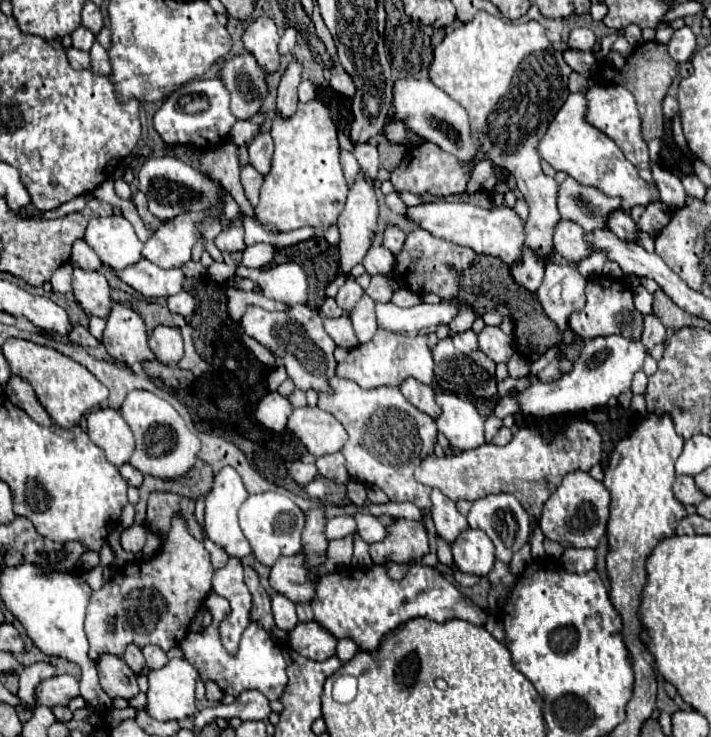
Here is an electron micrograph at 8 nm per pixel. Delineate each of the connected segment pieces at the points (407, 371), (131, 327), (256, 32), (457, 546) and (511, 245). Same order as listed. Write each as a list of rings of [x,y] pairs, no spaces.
[[[378,328],[376,336],[350,350],[348,358],[338,364],[336,374],[340,378],[354,380],[362,388],[376,388],[376,386],[400,386],[404,378],[414,376],[422,384],[432,384],[434,380],[434,360],[428,348],[426,336],[402,336],[384,328]]]
[[[122,304],[112,306],[112,312],[106,320],[102,344],[114,360],[128,366],[154,360],[154,354],[148,348],[148,336],[142,318],[132,308]]]
[[[270,18],[254,20],[244,32],[244,46],[254,54],[258,64],[264,66],[268,72],[274,72],[280,62],[278,40],[280,36],[276,24]]]
[[[468,528],[458,536],[458,540],[452,544],[454,564],[468,574],[474,576],[486,576],[496,562],[492,540],[482,530]]]
[[[422,202],[418,206],[406,208],[406,218],[416,222],[420,228],[430,232],[436,238],[472,248],[476,254],[496,256],[508,266],[520,262],[522,246],[524,246],[524,222],[512,208],[490,208],[484,210],[480,206],[468,202]]]

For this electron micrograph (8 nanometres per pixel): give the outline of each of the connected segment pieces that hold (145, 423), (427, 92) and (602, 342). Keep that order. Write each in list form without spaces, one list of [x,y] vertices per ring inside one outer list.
[[[132,390],[126,396],[120,412],[136,438],[136,450],[130,458],[134,468],[138,468],[142,474],[158,478],[182,478],[188,470],[192,470],[200,450],[200,440],[190,432],[172,404],[148,390]]]
[[[396,80],[394,82],[394,100],[392,100],[392,116],[402,120],[414,134],[436,142],[442,150],[458,156],[462,162],[472,160],[478,154],[478,146],[470,136],[470,124],[466,110],[454,102],[444,90],[434,86],[430,80]]]
[[[620,334],[612,336],[600,336],[594,340],[588,340],[582,348],[580,358],[574,362],[574,368],[570,374],[562,374],[562,378],[554,382],[542,382],[532,376],[524,378],[506,378],[498,382],[498,394],[506,396],[512,388],[518,390],[518,404],[524,414],[546,418],[546,416],[560,416],[560,414],[572,414],[572,412],[584,412],[592,410],[596,406],[604,406],[612,396],[620,396],[624,390],[630,388],[634,372],[642,370],[646,348],[640,340],[626,338]]]

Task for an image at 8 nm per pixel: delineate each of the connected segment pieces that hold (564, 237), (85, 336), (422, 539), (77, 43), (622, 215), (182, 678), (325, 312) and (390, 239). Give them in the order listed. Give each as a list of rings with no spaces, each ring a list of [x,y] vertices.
[[[560,220],[554,230],[554,250],[574,266],[594,252],[592,244],[584,240],[584,230],[568,220]]]
[[[76,324],[72,326],[72,330],[68,332],[68,340],[74,342],[74,344],[80,344],[80,346],[86,346],[86,348],[96,348],[100,342],[88,332],[88,328]]]
[[[400,518],[394,526],[388,526],[388,536],[382,542],[370,546],[374,564],[384,562],[412,562],[430,552],[428,532],[420,522]]]
[[[80,26],[80,28],[76,28],[76,30],[72,32],[72,46],[74,46],[74,48],[88,52],[88,50],[92,48],[92,44],[94,44],[94,34],[92,34],[88,28]]]
[[[616,210],[608,218],[608,230],[612,230],[620,240],[636,242],[638,240],[638,224],[630,218],[628,212]]]
[[[172,658],[164,668],[150,670],[148,672],[148,704],[146,710],[156,720],[184,720],[196,712],[196,682],[200,680],[200,672],[194,664],[190,664],[186,658]]]
[[[328,298],[328,300],[322,304],[322,308],[320,308],[318,312],[320,312],[322,318],[340,318],[340,316],[344,314],[344,310],[336,304],[334,298]]]
[[[390,226],[390,228],[386,228],[386,232],[384,232],[384,246],[386,246],[392,254],[398,254],[398,252],[402,250],[402,246],[404,246],[404,238],[406,238],[406,234],[404,234],[400,228]]]

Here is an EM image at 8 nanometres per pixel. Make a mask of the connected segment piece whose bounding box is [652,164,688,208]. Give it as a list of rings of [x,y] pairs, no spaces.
[[[656,164],[652,166],[652,176],[654,176],[654,182],[656,182],[658,190],[660,190],[660,198],[662,198],[664,204],[668,204],[670,208],[684,206],[684,202],[686,202],[688,196],[684,192],[682,182],[680,182],[678,176],[674,176],[674,174],[658,168]]]

